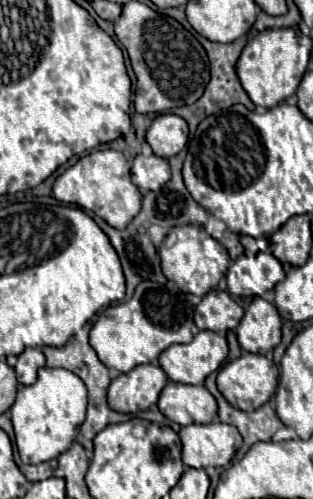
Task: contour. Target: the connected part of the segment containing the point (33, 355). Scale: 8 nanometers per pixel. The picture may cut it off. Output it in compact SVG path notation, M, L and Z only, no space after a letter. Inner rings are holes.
M26 348L16 362L16 374L18 374L18 382L22 384L34 384L36 382L36 374L38 368L42 368L46 364L46 358L42 354L40 348Z

